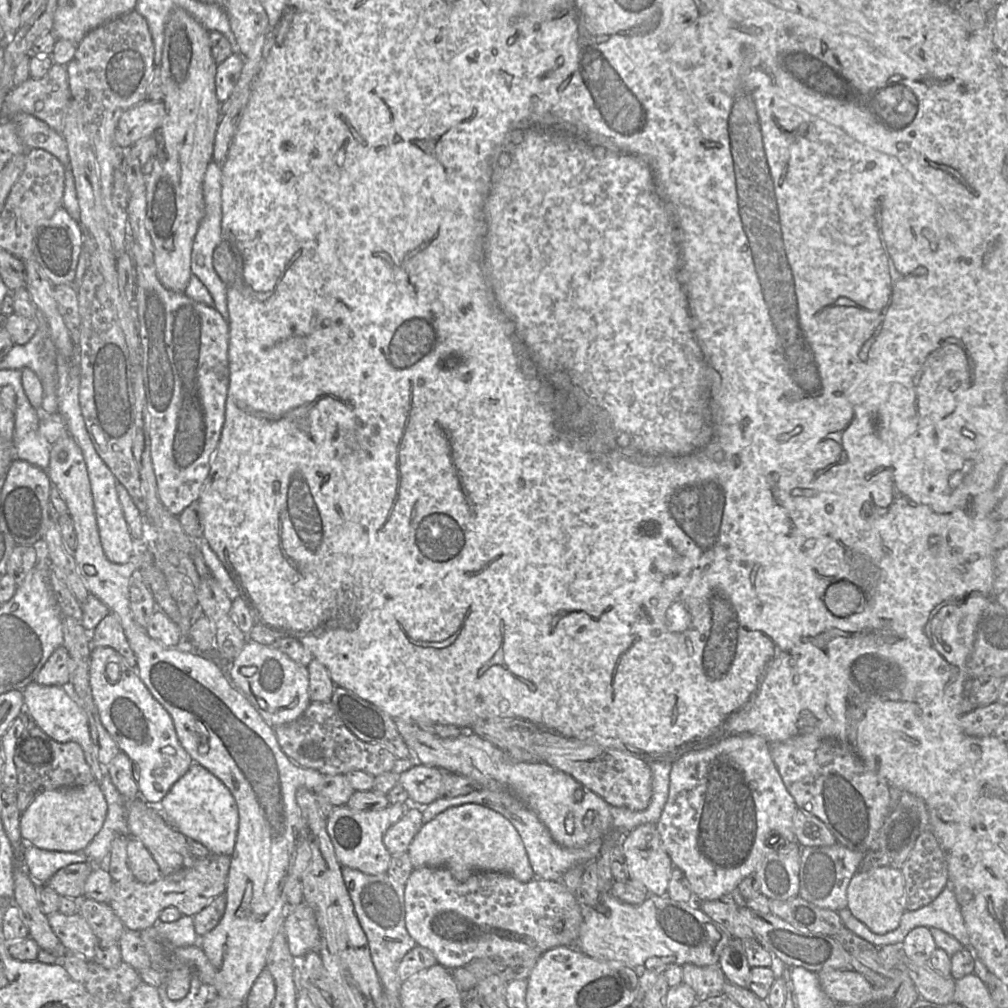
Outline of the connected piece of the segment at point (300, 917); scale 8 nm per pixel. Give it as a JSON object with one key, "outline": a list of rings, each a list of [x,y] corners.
{"outline":[[[305,902],[293,912],[285,915],[283,928],[290,953],[301,958],[310,951],[317,951],[320,944],[320,931],[313,909]]]}

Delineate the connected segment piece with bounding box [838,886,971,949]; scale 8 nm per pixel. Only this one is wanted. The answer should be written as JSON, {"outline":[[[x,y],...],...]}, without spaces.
{"outline":[[[947,886],[932,903],[917,910],[906,910],[901,917],[899,926],[895,930],[886,934],[876,934],[872,932],[864,923],[858,920],[847,907],[839,910],[838,914],[846,928],[862,939],[873,944],[877,948],[889,944],[901,945],[907,934],[912,929],[924,926],[928,928],[938,928],[957,939],[963,945],[963,947],[971,949],[970,938],[961,908],[953,889],[950,886]]]}

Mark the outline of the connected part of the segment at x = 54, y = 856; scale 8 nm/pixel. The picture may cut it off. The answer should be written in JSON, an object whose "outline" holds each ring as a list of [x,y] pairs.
{"outline":[[[25,844],[22,864],[29,875],[38,883],[45,884],[59,869],[74,863],[89,861],[83,852],[44,850]]]}

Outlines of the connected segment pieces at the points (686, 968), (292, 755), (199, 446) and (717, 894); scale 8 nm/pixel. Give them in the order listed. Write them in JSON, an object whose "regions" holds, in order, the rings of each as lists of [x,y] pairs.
{"regions":[[[[686,963],[681,969],[682,983],[690,986],[697,998],[722,994],[726,978],[718,963],[708,966]]],[[[311,702],[305,712],[295,721],[274,727],[282,751],[297,765],[312,769],[322,775],[347,775],[352,771],[363,771],[372,776],[393,770],[396,757],[379,744],[368,743],[357,738],[342,722],[331,702]]],[[[144,181],[129,197],[126,252],[131,251],[130,257],[136,271],[134,311],[142,352],[145,425],[150,437],[157,493],[162,505],[172,515],[179,516],[191,503],[198,501],[221,437],[230,381],[229,324],[215,308],[193,301],[184,293],[170,291],[161,284],[154,265],[152,241],[144,227],[146,211]]],[[[741,734],[727,737],[706,748],[688,752],[672,762],[668,799],[660,818],[656,823],[656,827],[662,845],[669,855],[674,868],[679,868],[685,874],[690,884],[694,899],[697,902],[718,900],[722,897],[730,896],[730,893],[738,887],[739,883],[744,878],[752,873],[756,873],[762,860],[770,852],[776,849],[776,846],[779,847],[784,843],[796,841],[793,827],[793,817],[796,808],[796,803],[785,787],[781,775],[772,759],[770,743],[760,735]]]]}

